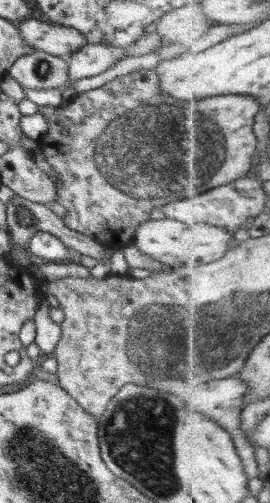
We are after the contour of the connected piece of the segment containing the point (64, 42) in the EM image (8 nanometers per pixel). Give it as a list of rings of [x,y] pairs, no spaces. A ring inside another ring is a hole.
[[[32,18],[18,22],[18,32],[22,42],[30,43],[35,50],[67,58],[72,53],[78,53],[86,45],[86,38],[74,28],[64,28],[48,22],[41,22]]]

